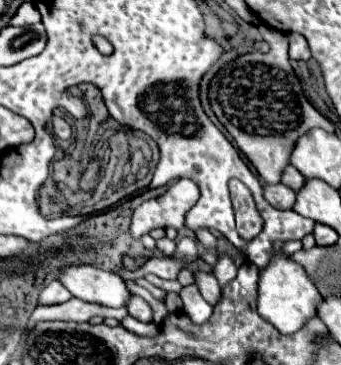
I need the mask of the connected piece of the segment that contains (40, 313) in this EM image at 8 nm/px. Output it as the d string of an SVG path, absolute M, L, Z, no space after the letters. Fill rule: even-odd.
M71 297L67 303L61 303L61 305L51 305L51 307L39 305L39 307L35 307L35 311L29 317L23 339L29 335L29 331L37 323L43 323L43 321L75 321L75 323L83 323L83 321L89 321L91 317L95 317L95 315L99 315L99 317L115 317L121 323L125 319L125 315L127 315L127 309L125 307L109 309L109 307L103 307L103 305L81 301L77 297Z

